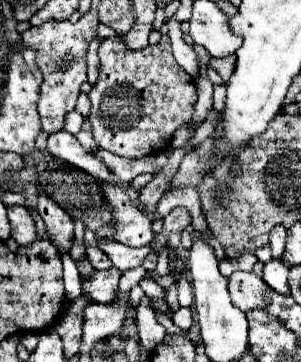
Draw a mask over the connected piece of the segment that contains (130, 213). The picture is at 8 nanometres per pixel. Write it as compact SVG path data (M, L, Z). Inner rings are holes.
M102 183L106 199L114 207L114 219L108 227L102 227L96 233L106 233L106 237L112 237L118 243L130 245L130 247L144 247L152 241L154 231L150 219L128 199L128 193L112 183Z

